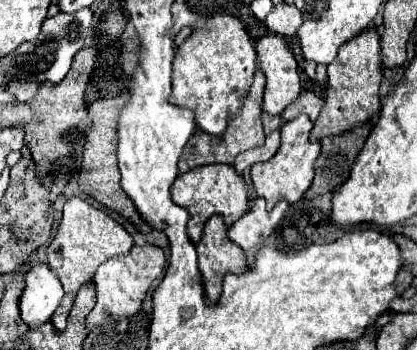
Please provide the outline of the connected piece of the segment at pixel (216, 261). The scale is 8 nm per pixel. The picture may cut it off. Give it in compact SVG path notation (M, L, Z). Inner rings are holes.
M220 214L210 216L204 224L202 238L196 244L196 252L208 304L216 304L222 292L224 274L242 274L246 270L246 256L232 240L228 240L226 224Z

